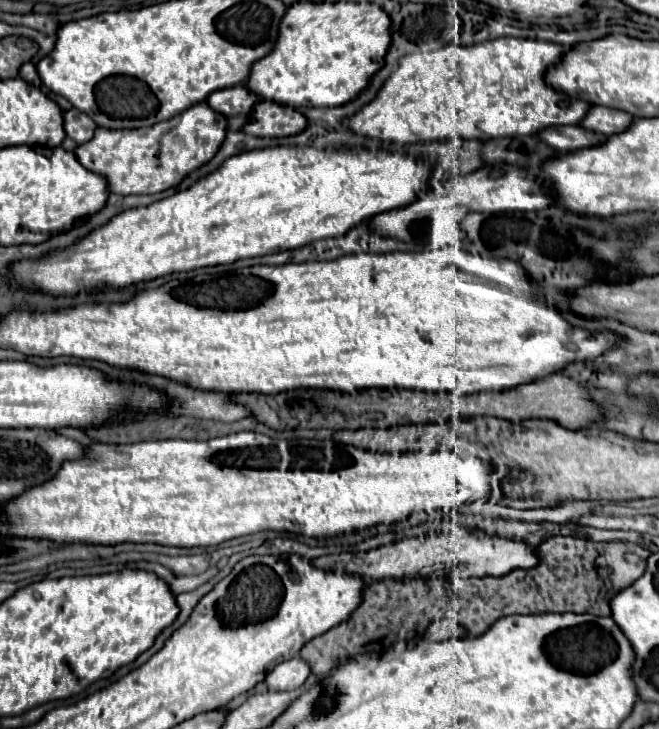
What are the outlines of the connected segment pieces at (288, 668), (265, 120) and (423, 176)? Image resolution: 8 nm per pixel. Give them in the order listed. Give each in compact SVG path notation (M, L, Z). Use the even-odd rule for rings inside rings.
M294 657L290 661L280 663L274 671L270 671L266 683L272 691L294 691L308 679L308 675L310 675L308 663L300 657Z
M260 101L242 131L256 137L288 137L300 133L304 127L306 117L298 109L274 101Z
M268 147L268 149L254 149L254 151L244 151L240 155L230 157L228 161L224 161L224 165L220 169L216 169L214 173L206 175L204 179L200 179L198 183L194 183L190 189L174 193L168 199L156 201L148 207L136 207L136 209L128 209L124 213L120 213L118 217L114 217L108 225L92 231L88 237L80 239L76 245L72 245L70 249L62 249L62 251L52 251L48 253L44 259L38 261L30 261L24 259L20 263L14 265L12 275L14 281L26 287L34 287L34 289L42 289L44 293L50 295L76 295L80 291L92 291L98 289L102 285L114 285L114 287L126 287L138 281L148 281L148 279L156 279L168 273L176 273L176 271L190 271L190 269L200 269L200 267L210 267L210 265L222 265L222 263L234 263L238 259L246 259L246 257L258 257L258 255L266 255L266 253L278 253L278 251L288 251L294 247L302 247L310 241L316 239L324 239L324 237L338 237L342 233L346 233L346 229L352 229L354 225L360 225L364 221L368 221L370 217L376 217L378 213L386 213L390 209L402 207L402 205L410 205L410 201L414 201L414 197L418 193L422 193L422 189L430 187L430 179L432 179L432 165L428 161L422 161L420 157L412 157L406 153L394 153L394 151L368 151L362 147L354 147L354 149L310 149L310 147Z

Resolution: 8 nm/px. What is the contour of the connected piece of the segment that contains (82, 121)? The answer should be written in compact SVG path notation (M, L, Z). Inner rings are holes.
M70 109L64 113L64 129L66 135L70 139L74 139L76 143L86 143L94 137L94 121L90 119L90 115L78 111L78 109Z

